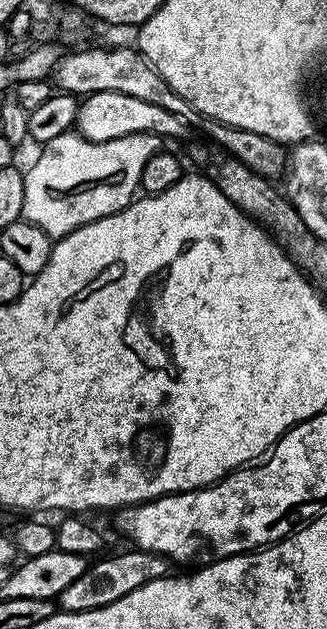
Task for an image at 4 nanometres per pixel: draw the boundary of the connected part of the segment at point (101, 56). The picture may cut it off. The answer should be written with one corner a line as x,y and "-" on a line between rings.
121,47
119,49
85,49
69,55
64,54
53,74
53,81
58,90
75,97
91,96
97,91
117,91
119,94
132,95
135,99
144,100
145,103
156,104
162,110
177,115
188,128
199,130
204,138
229,151
235,158
240,159
255,174
267,180
276,180
284,174
287,166
286,148
278,141
273,141
256,132
245,131
243,128
233,128
231,125
222,124
220,121
207,116
181,99
172,88
165,83
160,73
147,62
136,48

